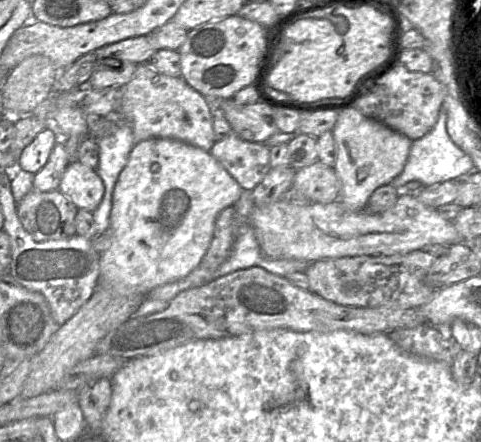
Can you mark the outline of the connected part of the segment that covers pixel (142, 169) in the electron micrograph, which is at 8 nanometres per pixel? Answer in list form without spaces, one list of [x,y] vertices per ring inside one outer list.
[[[170,138],[147,139],[136,143],[129,155],[124,169],[119,175],[112,197],[112,211],[110,215],[110,246],[100,253],[100,274],[98,284],[123,296],[147,296],[158,286],[179,280],[196,269],[205,256],[213,238],[215,221],[218,214],[236,203],[243,189],[227,170],[211,155],[192,144]]]

